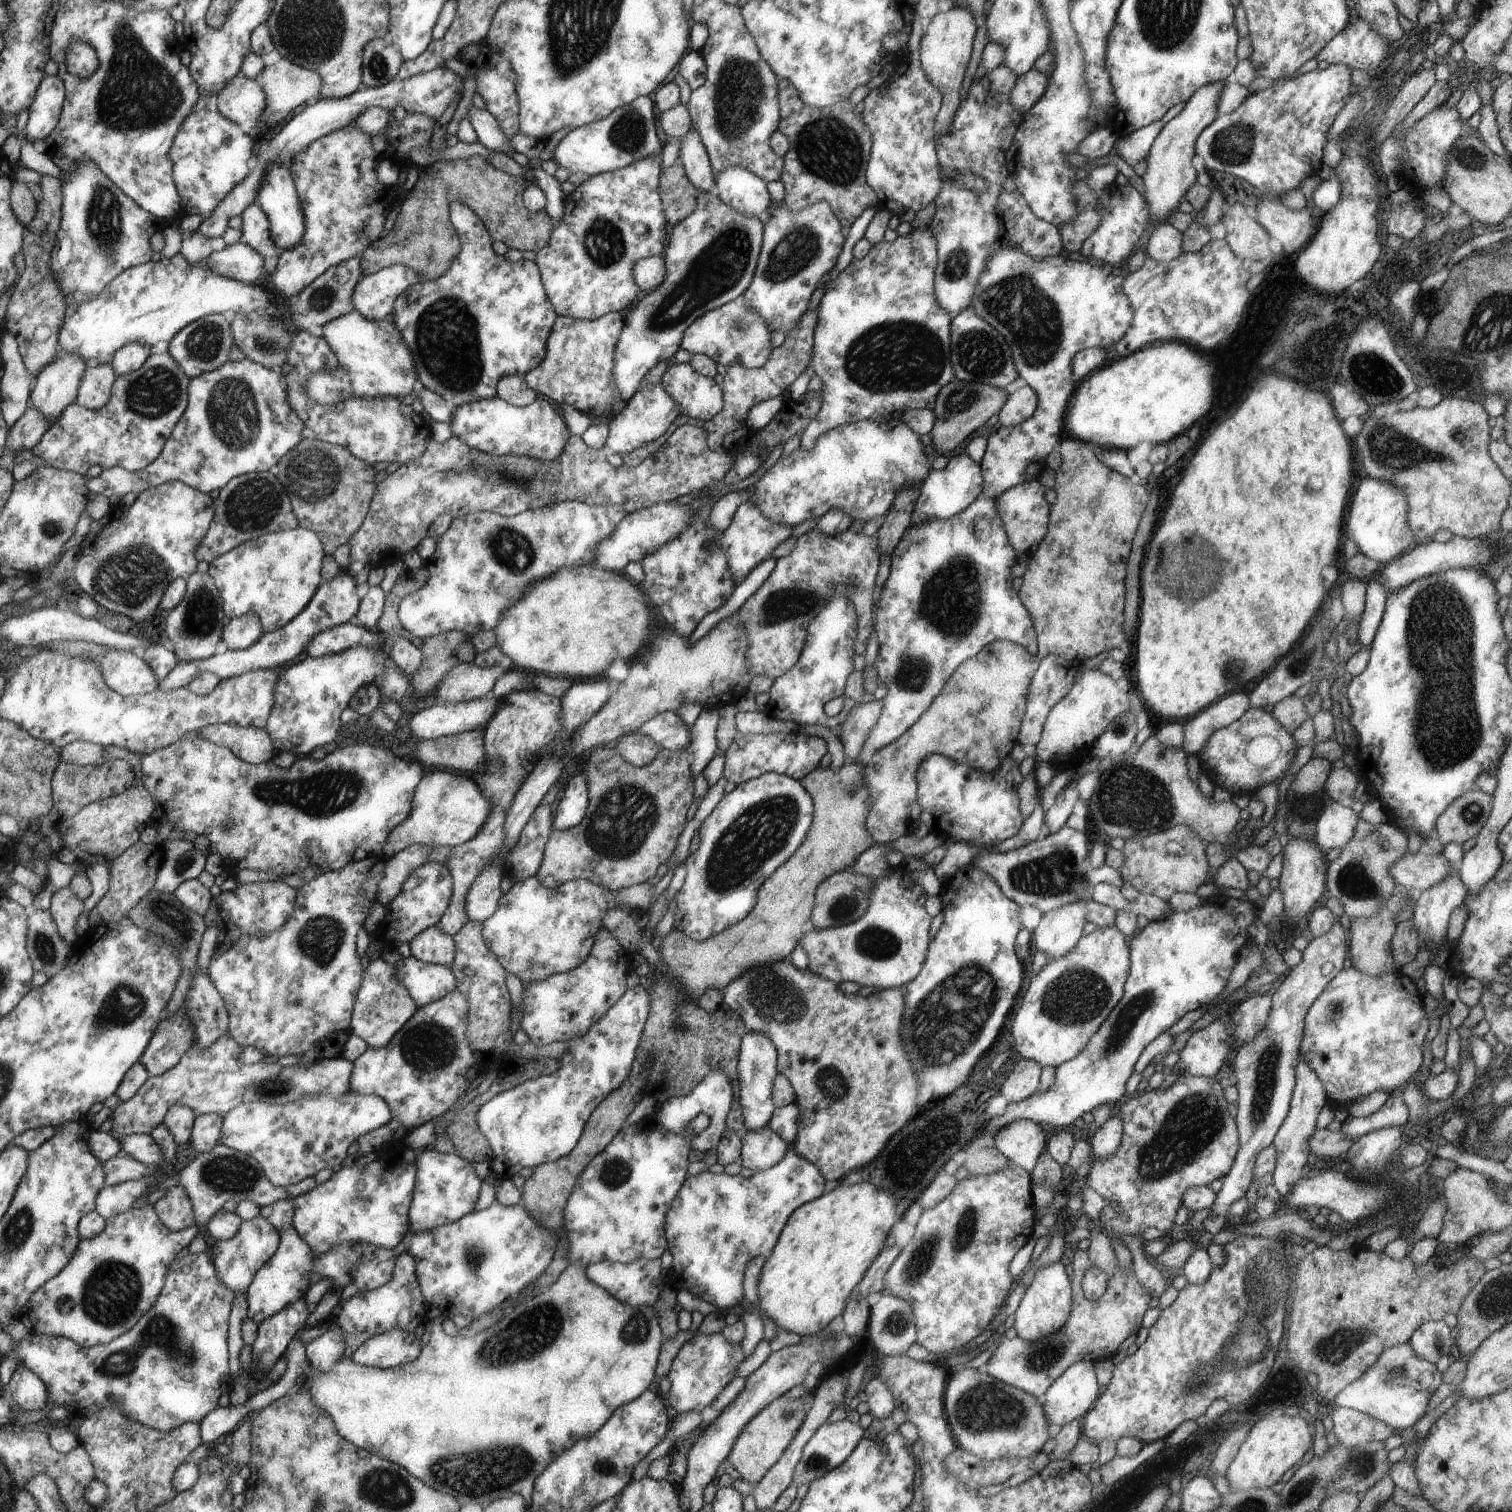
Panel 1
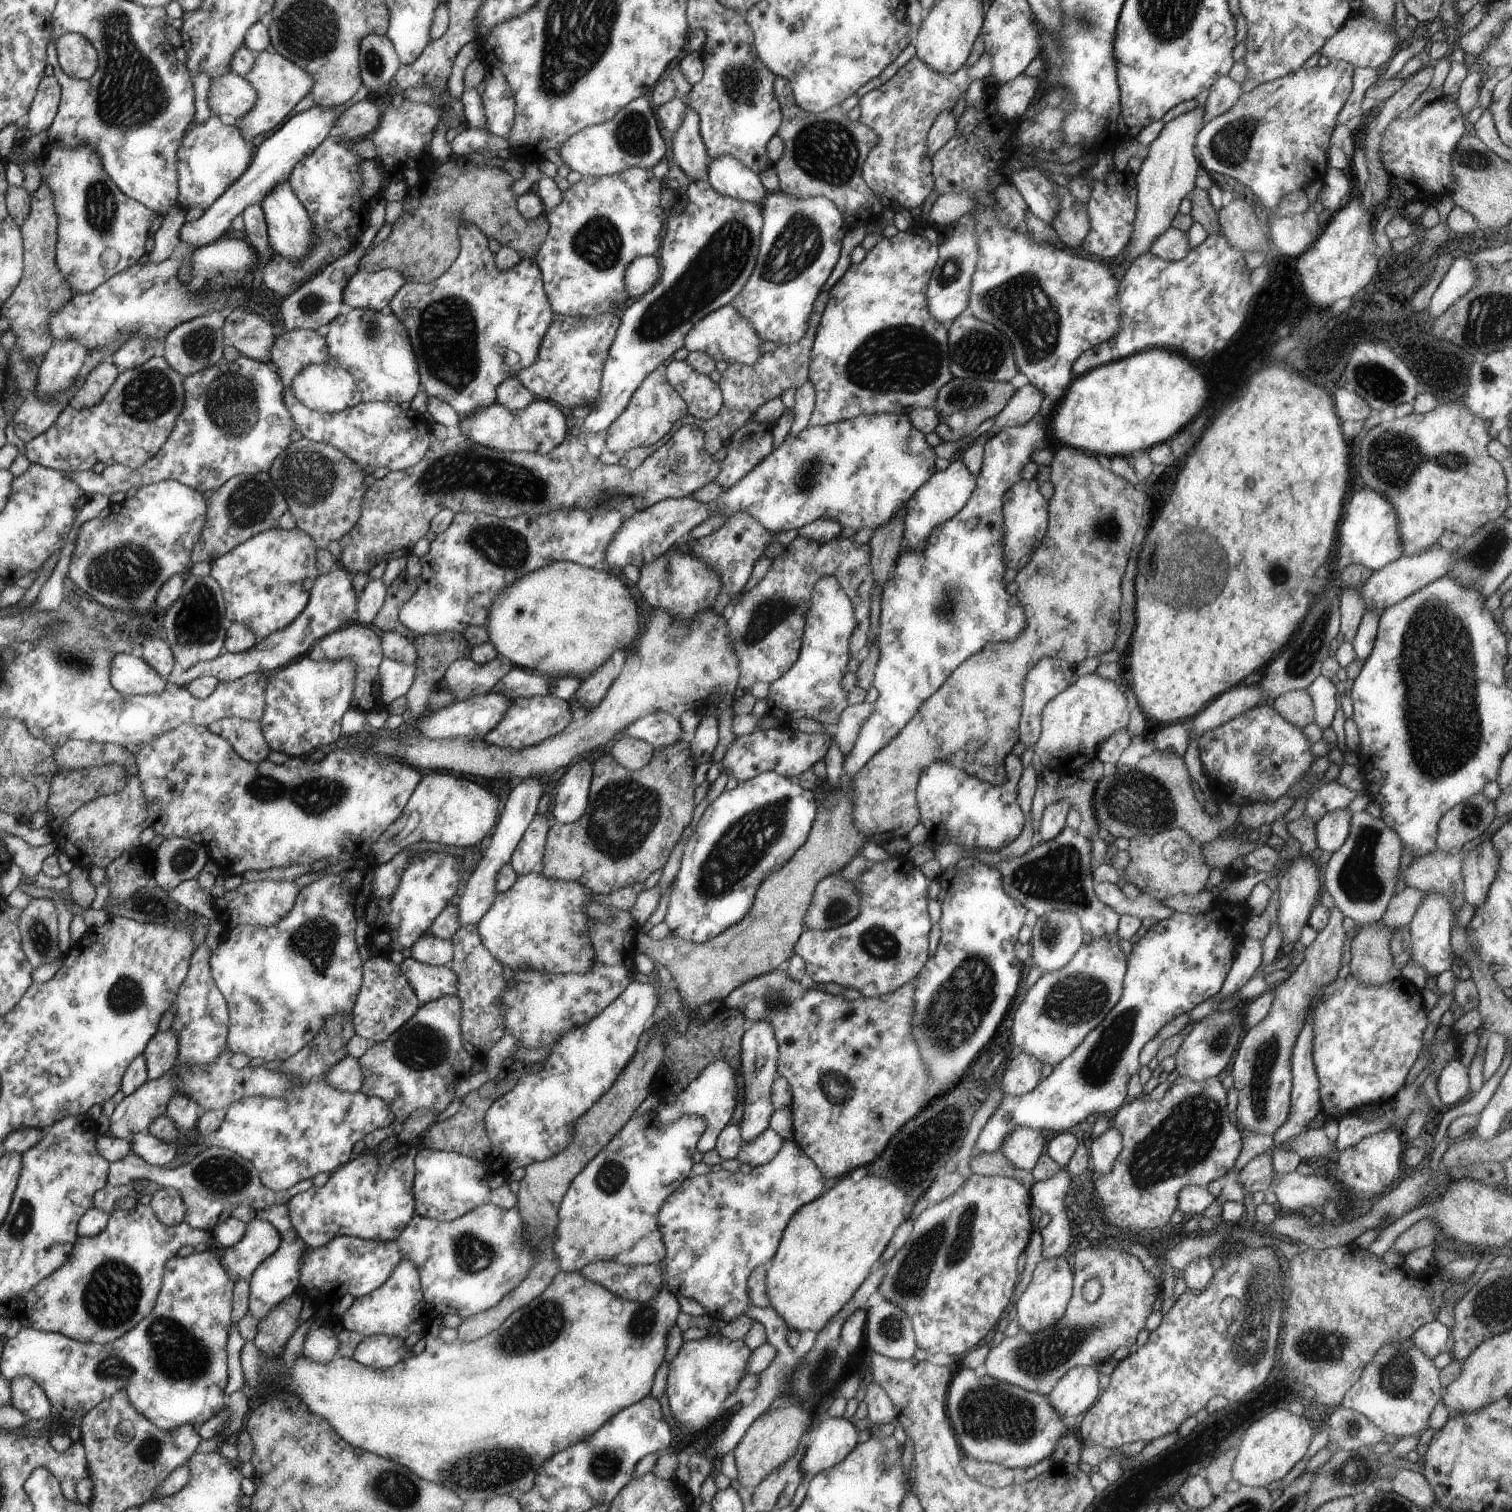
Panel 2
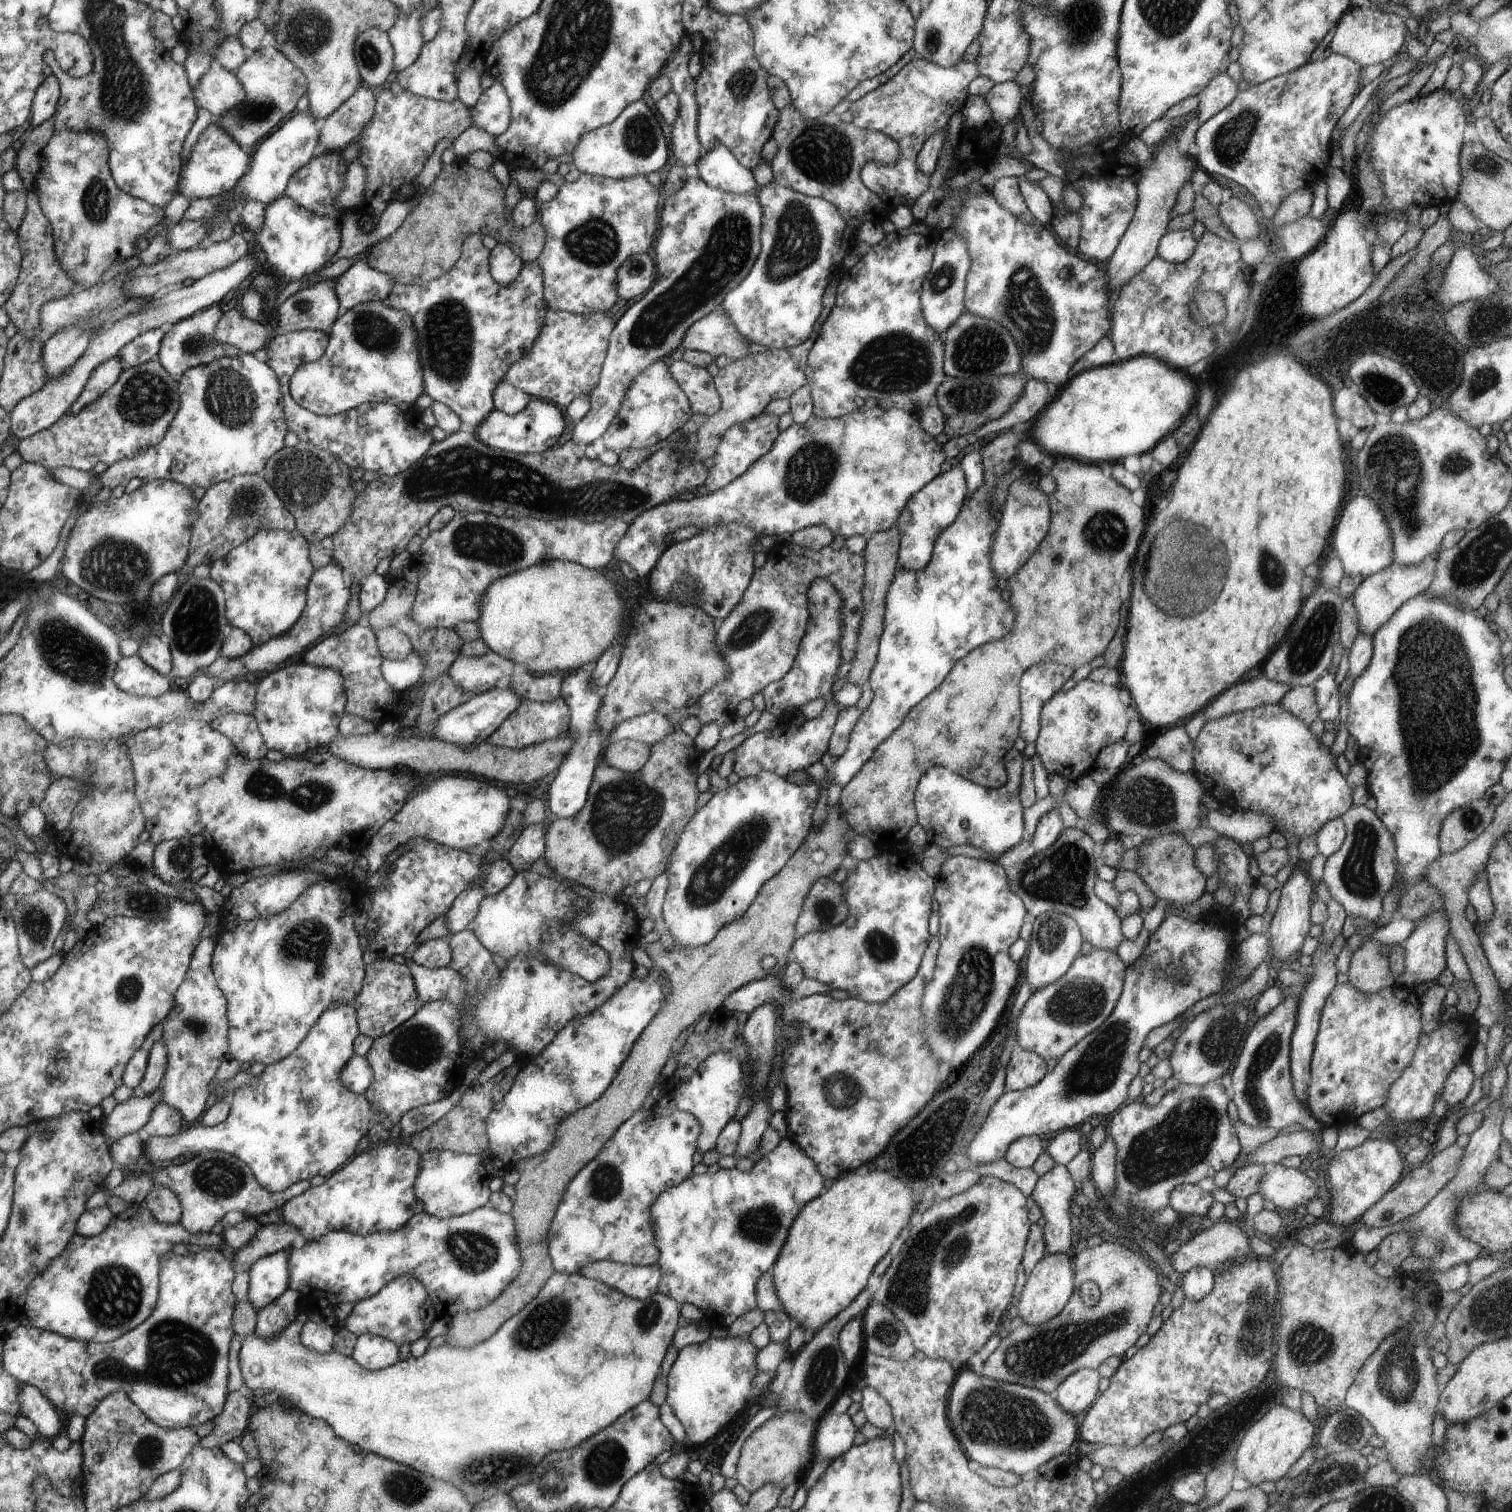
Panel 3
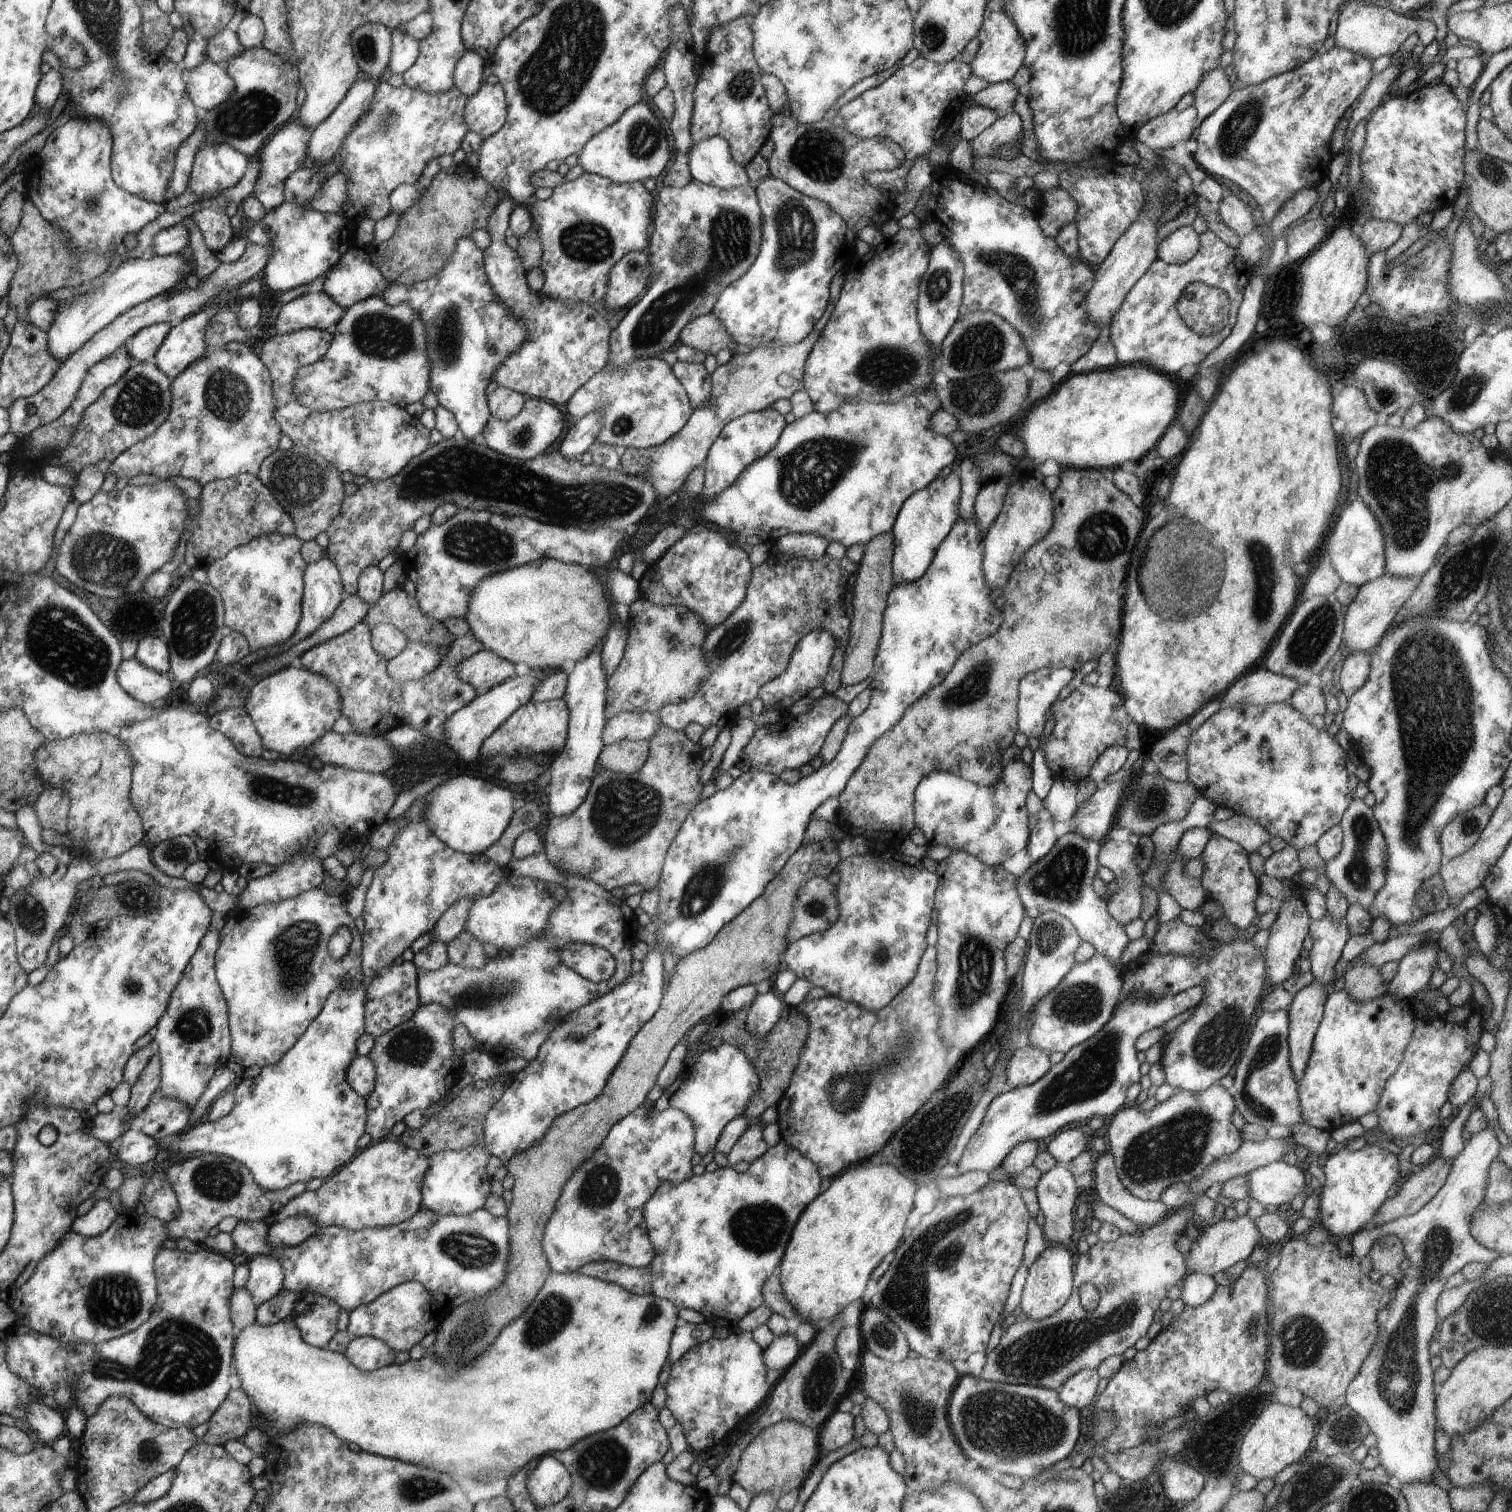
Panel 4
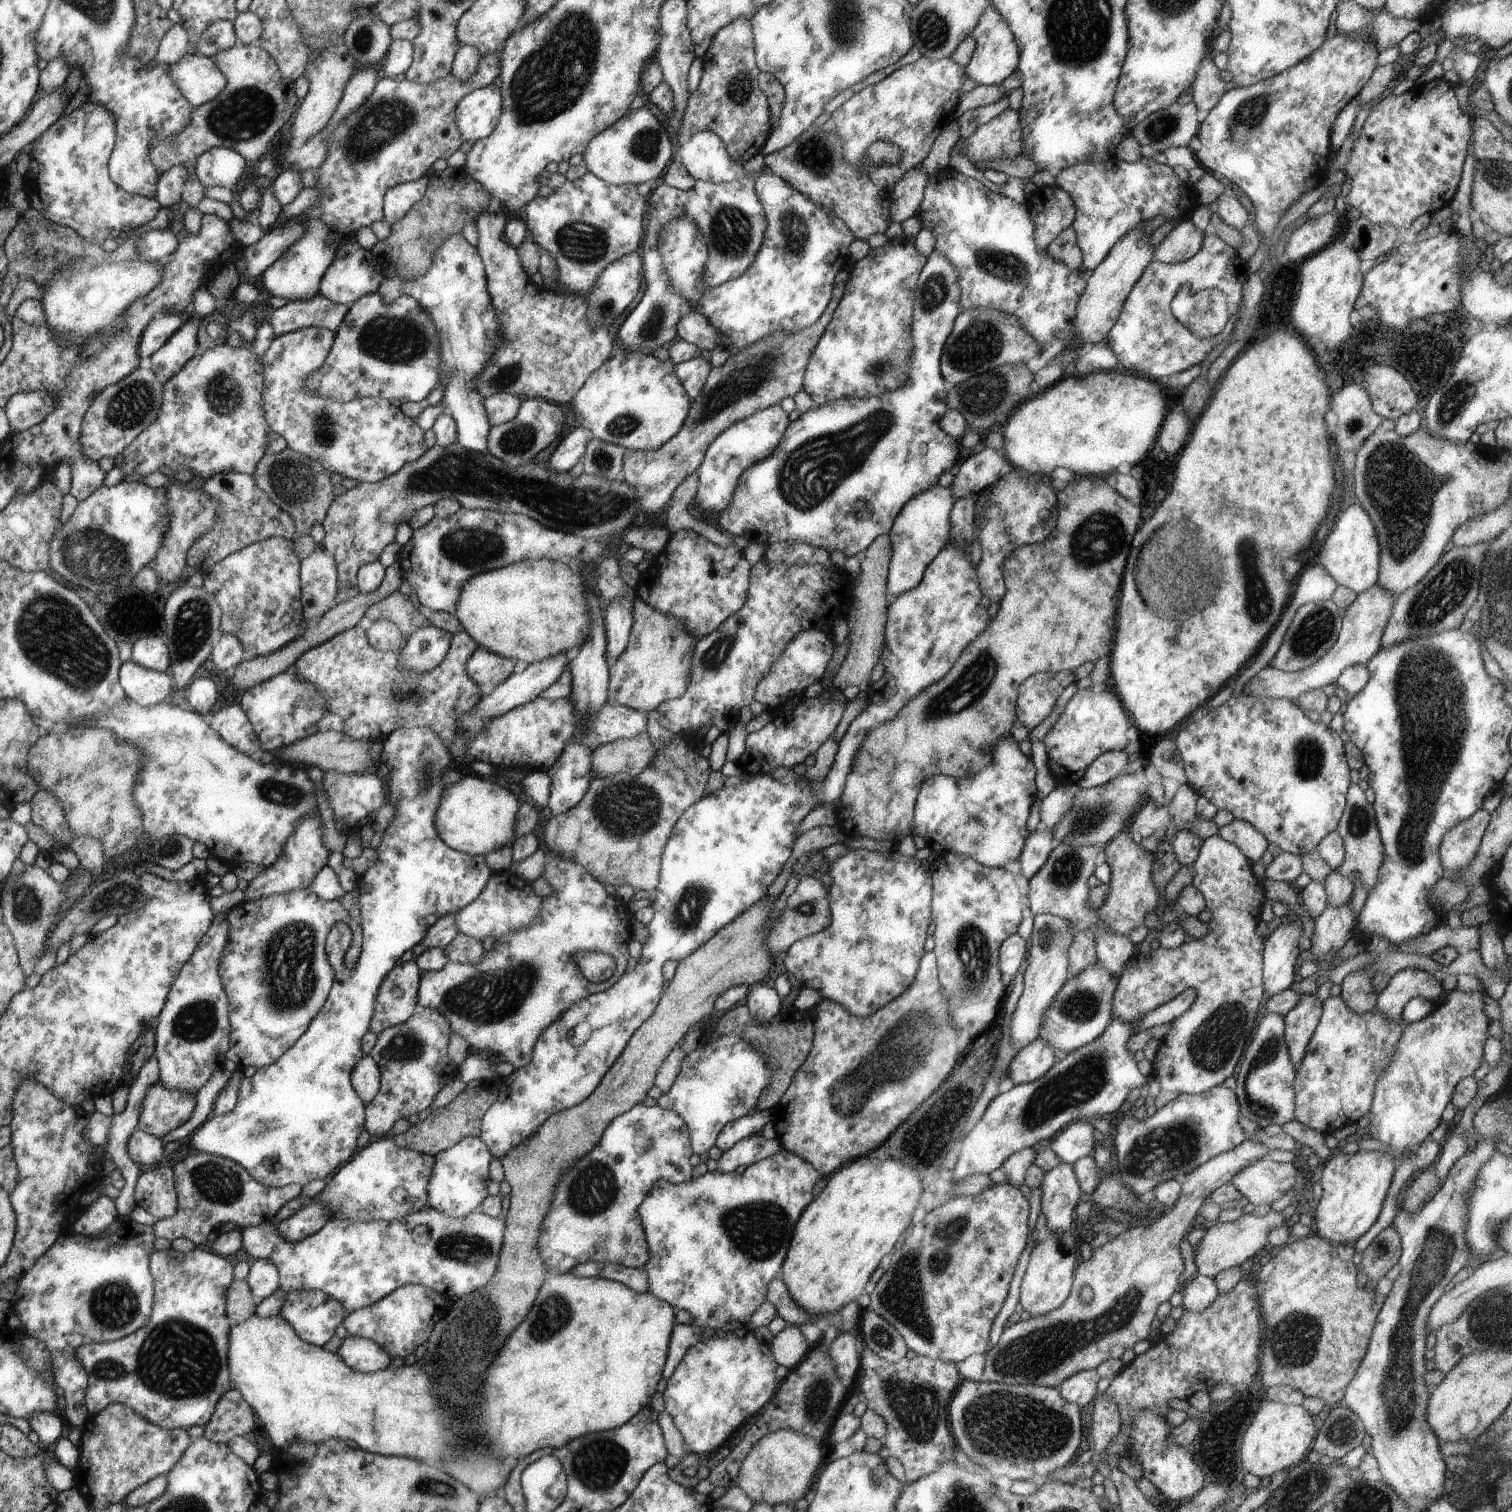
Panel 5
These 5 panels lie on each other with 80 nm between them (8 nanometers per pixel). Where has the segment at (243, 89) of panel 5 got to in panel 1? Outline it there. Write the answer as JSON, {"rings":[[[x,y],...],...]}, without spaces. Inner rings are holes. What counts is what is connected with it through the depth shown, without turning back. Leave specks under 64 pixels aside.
{"rings":[[[282,57],[271,66],[265,66],[260,77],[256,78],[263,89],[267,92],[267,108],[263,112],[261,122],[280,122],[284,120],[296,106],[306,104],[310,98],[320,99],[323,88],[323,77],[318,72],[301,67],[293,63],[287,57]]]}

